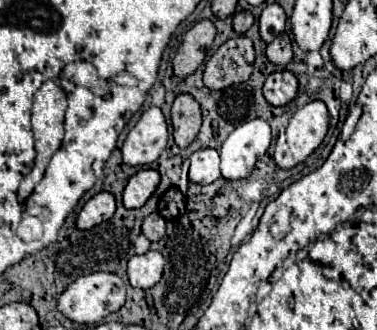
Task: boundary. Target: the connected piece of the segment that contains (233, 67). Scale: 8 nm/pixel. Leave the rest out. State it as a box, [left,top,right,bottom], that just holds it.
[204,35,254,91]

